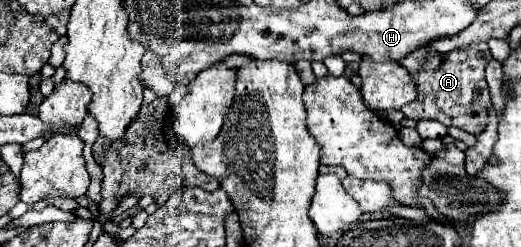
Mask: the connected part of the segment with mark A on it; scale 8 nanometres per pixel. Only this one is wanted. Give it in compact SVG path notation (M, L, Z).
M476 42L468 48L452 50L450 54L438 54L428 46L406 54L398 64L408 70L408 74L418 82L418 98L402 106L408 118L432 118L444 126L456 126L470 134L480 134L486 126L486 108L490 104L488 84L484 80L484 66L492 58L486 42Z

